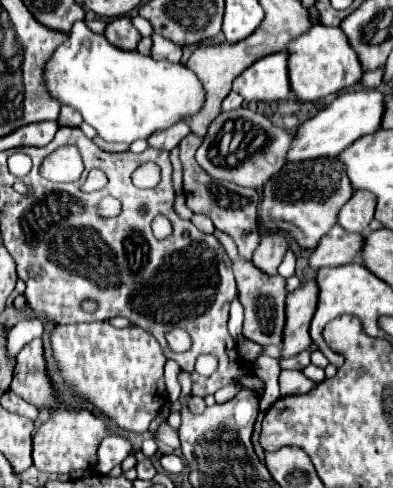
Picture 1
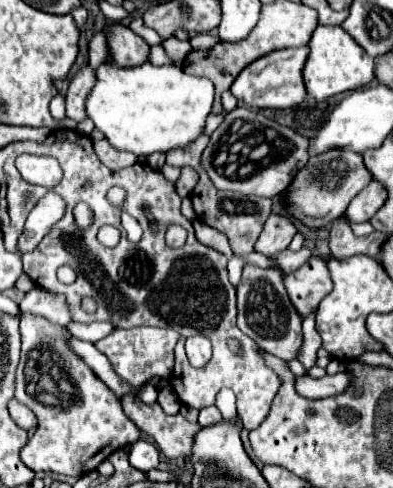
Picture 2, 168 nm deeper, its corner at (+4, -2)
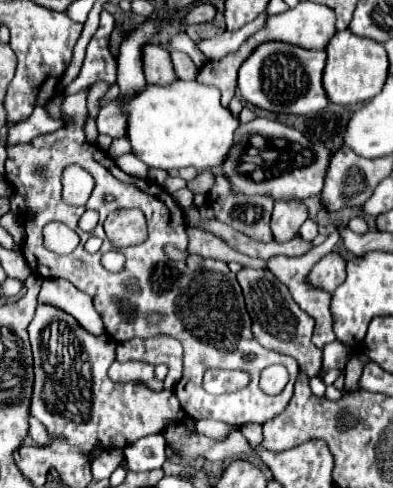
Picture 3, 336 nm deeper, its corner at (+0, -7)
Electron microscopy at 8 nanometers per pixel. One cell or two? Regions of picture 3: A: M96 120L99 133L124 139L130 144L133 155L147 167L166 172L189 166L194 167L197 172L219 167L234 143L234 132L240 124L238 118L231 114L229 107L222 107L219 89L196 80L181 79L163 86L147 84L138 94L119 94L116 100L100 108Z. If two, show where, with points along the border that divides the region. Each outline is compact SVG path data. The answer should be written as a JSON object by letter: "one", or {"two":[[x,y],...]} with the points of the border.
{"A":{"two":[[117,99],[121,110],[125,114],[125,139]]}}

